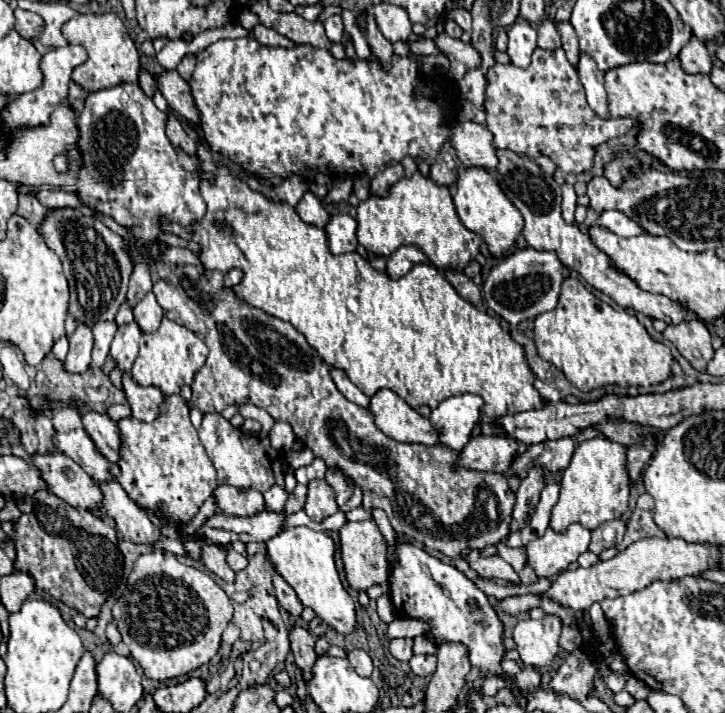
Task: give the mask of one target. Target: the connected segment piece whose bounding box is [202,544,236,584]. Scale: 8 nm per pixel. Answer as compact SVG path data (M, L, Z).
M206 546L202 550L202 564L212 570L216 576L220 576L224 582L232 584L236 580L234 570L230 570L230 566L226 564L226 552L222 550L222 546Z

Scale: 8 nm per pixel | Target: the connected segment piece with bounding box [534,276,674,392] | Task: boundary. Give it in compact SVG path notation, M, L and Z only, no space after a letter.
M568 276L562 282L558 306L534 322L534 342L542 360L560 368L566 380L582 392L602 386L652 386L672 376L672 352L654 342L636 316L598 300L586 286Z

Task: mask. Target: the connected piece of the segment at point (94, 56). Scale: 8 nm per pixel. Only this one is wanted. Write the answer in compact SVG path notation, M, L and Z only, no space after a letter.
M80 14L62 26L62 34L70 44L80 44L88 52L88 60L72 72L72 80L88 92L112 88L124 82L138 82L140 54L126 32L126 26L116 14Z

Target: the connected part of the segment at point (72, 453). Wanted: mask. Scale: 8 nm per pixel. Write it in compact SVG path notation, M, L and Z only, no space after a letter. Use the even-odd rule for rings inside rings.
M76 428L66 434L56 434L54 444L62 454L78 462L86 470L86 474L92 476L94 482L102 484L112 480L112 474L110 474L112 462L96 450L92 438L86 434L84 428Z

